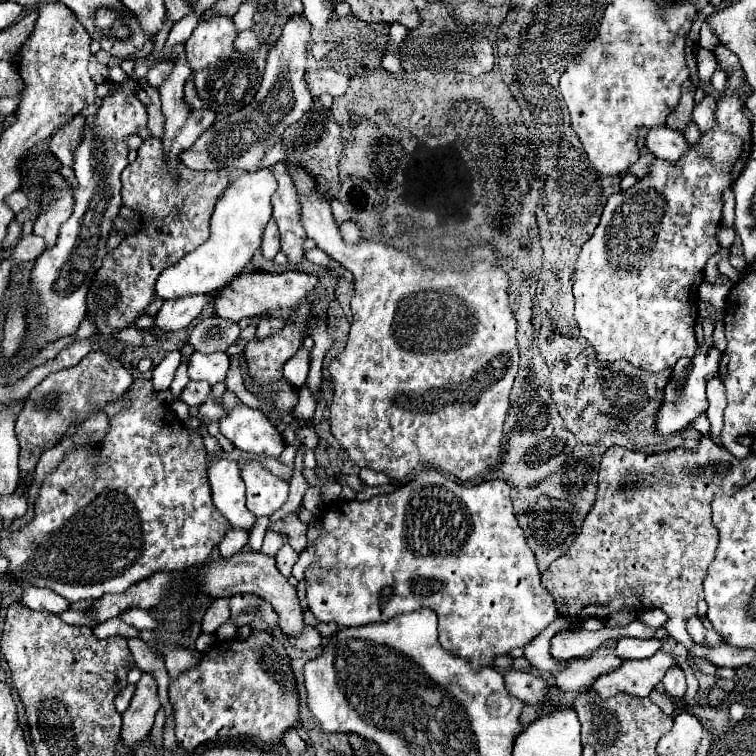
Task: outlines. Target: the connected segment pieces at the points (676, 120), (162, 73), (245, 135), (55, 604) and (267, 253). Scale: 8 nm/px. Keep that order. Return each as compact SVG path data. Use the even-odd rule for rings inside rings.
M686 83L684 87L682 87L682 97L680 97L680 103L678 103L678 107L668 115L668 119L666 119L666 125L670 127L670 129L676 129L676 131L684 131L686 129L686 125L692 121L692 109L694 109L694 91L696 91L696 87L694 87L694 83L692 83L692 89L690 89L690 83Z
M160 61L160 63L156 63L150 71L148 71L148 83L152 85L152 87L160 87L166 79L168 79L168 75L172 73L172 67L174 67L174 63L172 61Z
M296 13L286 21L282 35L268 51L266 71L262 75L258 93L254 95L252 103L240 109L238 113L218 115L212 127L206 129L188 151L180 153L184 165L190 169L224 169L224 167L238 167L244 171L260 169L264 149L276 143L276 139L280 139L280 135L312 107L312 97L304 85L308 43L310 43L310 23L304 17L304 13Z
M24 583L22 587L22 603L36 611L50 611L50 613L62 613L68 611L68 601L54 591L48 591L46 587L32 587L30 583Z
M272 219L268 225L266 225L266 231L264 231L264 239L262 239L262 253L266 259L274 259L274 255L280 251L280 235L278 235L278 225L276 221Z

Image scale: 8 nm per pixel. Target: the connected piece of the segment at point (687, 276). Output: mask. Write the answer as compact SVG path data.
M744 73L728 75L728 91L718 101L718 127L704 133L698 145L678 161L668 163L656 159L650 173L634 187L618 191L608 197L602 219L594 235L584 243L576 273L574 273L574 297L576 297L576 321L582 335L596 349L600 361L624 359L644 371L656 373L672 369L678 359L692 357L696 351L694 325L698 317L698 285L704 281L704 265L718 251L716 227L722 223L722 193L742 173L750 149L750 119L744 115L738 87Z

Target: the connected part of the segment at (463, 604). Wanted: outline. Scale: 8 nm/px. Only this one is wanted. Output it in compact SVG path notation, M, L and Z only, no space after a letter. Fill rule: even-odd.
M426 467L420 471L412 481L408 481L404 487L388 493L388 495L376 495L370 501L340 501L332 503L324 511L324 529L318 541L314 543L316 547L316 559L314 563L306 569L306 581L308 581L308 607L316 615L318 621L334 621L340 627L356 627L356 625L366 625L366 623L380 623L384 619L392 619L400 613L414 611L418 607L430 607L434 609L438 618L438 635L442 647L448 649L448 653L466 657L474 667L490 667L496 655L508 655L516 647L528 645L536 635L540 635L556 617L556 605L552 595L542 587L540 583L540 571L536 565L536 557L526 545L526 537L522 527L516 521L512 501L510 501L510 487L508 483L500 479L492 481L482 481L480 485L462 485L458 481L448 479L440 471Z

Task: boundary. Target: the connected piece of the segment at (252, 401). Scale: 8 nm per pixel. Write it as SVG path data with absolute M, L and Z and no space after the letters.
M234 355L230 357L230 370L227 374L226 385L229 391L233 392L243 404L262 410L265 401L263 399L256 398L251 392L249 392L244 385L243 378L241 376L241 361L242 355Z

